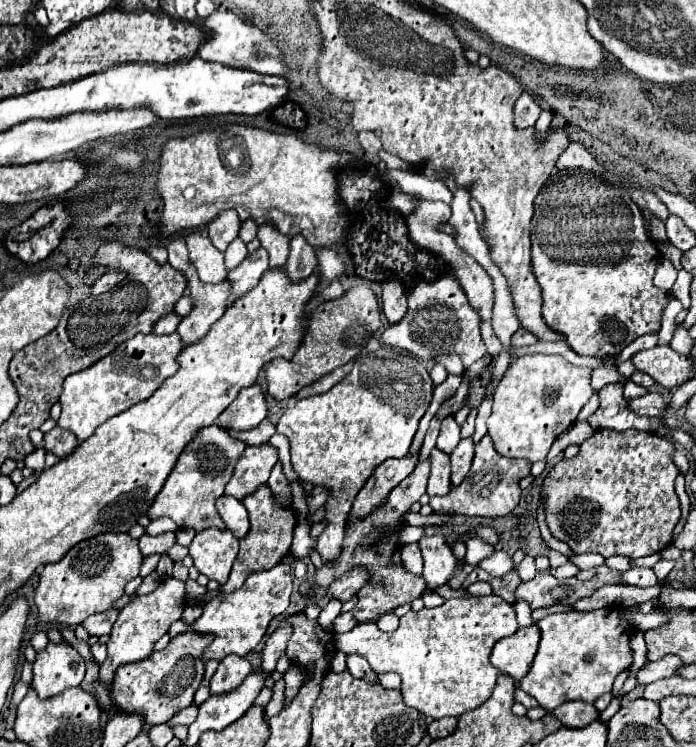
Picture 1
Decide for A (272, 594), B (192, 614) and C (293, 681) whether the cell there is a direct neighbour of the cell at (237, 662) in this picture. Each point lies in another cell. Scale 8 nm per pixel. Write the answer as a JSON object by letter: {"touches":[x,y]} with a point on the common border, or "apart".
{"A":{"touches":[232,654]},"B":"apart","C":"apart"}

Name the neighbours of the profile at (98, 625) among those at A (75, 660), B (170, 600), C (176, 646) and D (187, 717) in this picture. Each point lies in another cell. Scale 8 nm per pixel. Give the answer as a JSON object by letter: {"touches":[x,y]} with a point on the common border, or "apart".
{"A":"apart","B":{"touches":[114,622]},"C":"apart","D":"apart"}

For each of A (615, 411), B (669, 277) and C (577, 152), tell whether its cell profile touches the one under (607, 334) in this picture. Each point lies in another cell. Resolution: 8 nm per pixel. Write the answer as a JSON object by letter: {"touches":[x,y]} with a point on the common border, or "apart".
{"A":"apart","B":{"touches":[654,276]},"C":{"touches":[584,169]}}

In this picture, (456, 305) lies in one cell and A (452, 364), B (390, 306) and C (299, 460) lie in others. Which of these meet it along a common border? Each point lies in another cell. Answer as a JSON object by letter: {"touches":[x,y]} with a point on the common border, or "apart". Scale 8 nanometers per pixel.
{"A":{"touches":[451,353]},"B":{"touches":[404,314]},"C":{"touches":[407,352]}}

